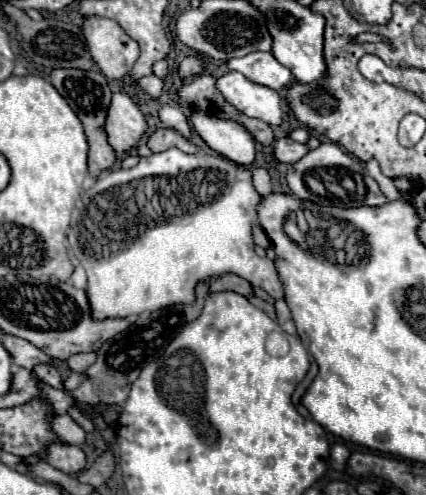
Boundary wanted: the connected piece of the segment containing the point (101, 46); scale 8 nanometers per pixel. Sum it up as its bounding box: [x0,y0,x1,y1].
[82,18,140,80]

